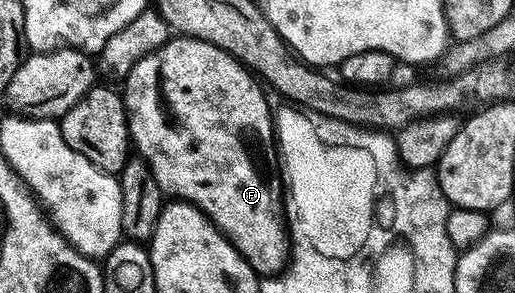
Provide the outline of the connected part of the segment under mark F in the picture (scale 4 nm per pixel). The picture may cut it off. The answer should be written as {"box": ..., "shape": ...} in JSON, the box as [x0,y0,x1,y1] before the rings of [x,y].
{"box":[124,35,292,275],"shape":[[[174,35],[166,44],[159,47],[156,53],[149,53],[147,57],[140,59],[140,63],[136,63],[136,67],[132,67],[132,71],[125,77],[124,85],[126,85],[124,100],[126,102],[126,115],[130,123],[130,140],[137,156],[145,161],[146,166],[152,171],[152,175],[163,194],[192,204],[201,213],[206,214],[207,219],[237,247],[238,254],[254,268],[255,273],[259,275],[281,274],[287,268],[292,257],[290,230],[284,212],[284,178],[280,172],[280,158],[274,136],[272,108],[270,109],[269,103],[266,102],[266,97],[262,94],[263,86],[256,80],[255,74],[241,61],[231,57],[230,54],[225,53],[223,49],[212,43],[200,41],[197,37]]]}

